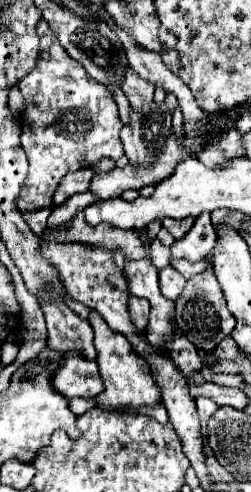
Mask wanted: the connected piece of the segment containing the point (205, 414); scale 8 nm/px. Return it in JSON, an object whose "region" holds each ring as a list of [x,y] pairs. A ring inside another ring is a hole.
{"region":[[[196,397],[196,407],[198,407],[198,415],[200,415],[202,433],[204,433],[204,437],[206,437],[206,421],[208,421],[208,417],[218,409],[218,405],[212,403],[212,399],[208,399],[208,397]]]}

